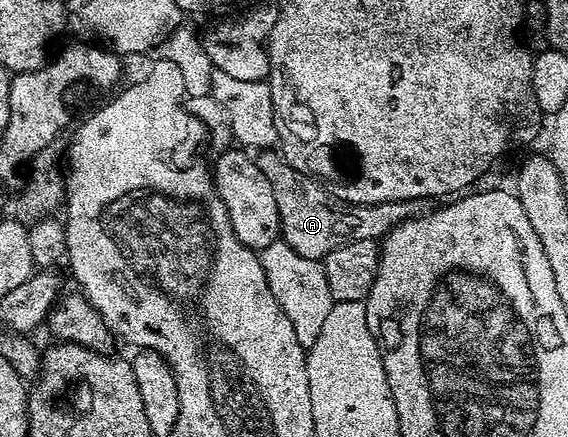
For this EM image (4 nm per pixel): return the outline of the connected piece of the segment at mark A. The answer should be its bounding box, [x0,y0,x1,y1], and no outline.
[255,152,431,260]

